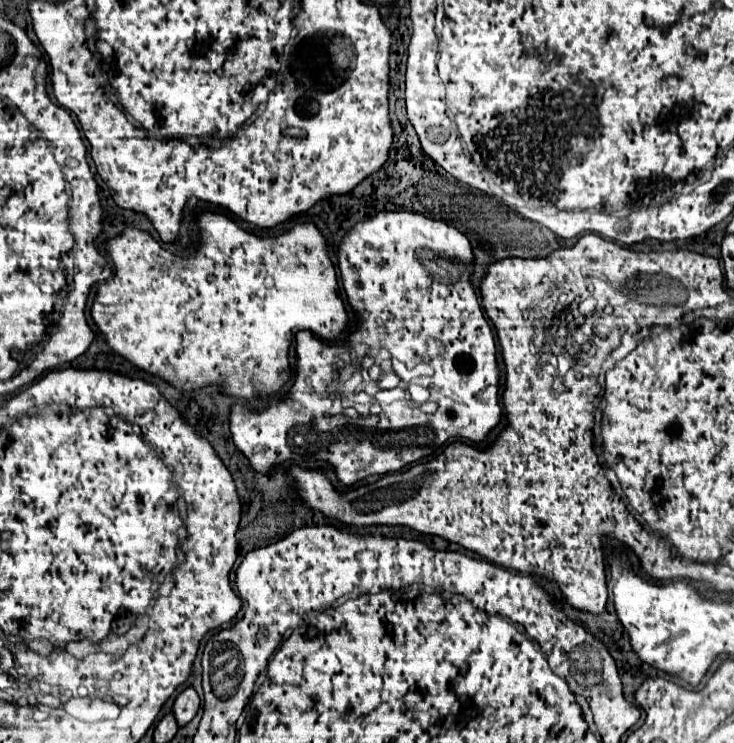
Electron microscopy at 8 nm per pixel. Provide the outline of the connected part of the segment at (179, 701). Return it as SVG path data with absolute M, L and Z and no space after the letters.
M185 687L179 695L177 695L177 699L175 699L175 705L173 705L173 713L175 713L175 717L177 717L177 723L179 725L185 725L185 723L189 723L193 717L195 717L195 713L197 713L197 709L199 709L199 695L197 695L197 691L195 691L195 687Z

